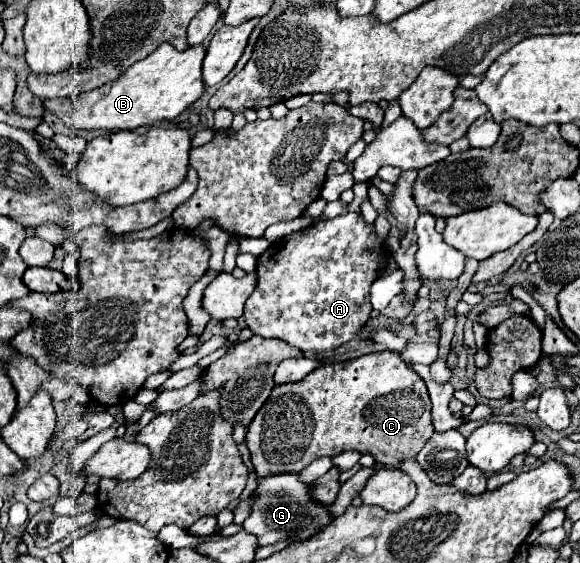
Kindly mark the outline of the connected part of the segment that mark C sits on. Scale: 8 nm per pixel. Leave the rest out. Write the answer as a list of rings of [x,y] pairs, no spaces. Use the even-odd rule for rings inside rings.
[[[376,352],[350,362],[322,364],[296,384],[276,386],[248,424],[246,442],[254,470],[264,478],[278,472],[302,472],[312,460],[336,456],[346,450],[358,450],[360,454],[368,452],[376,462],[400,468],[404,460],[418,456],[432,434],[432,402],[424,380],[396,352]]]

